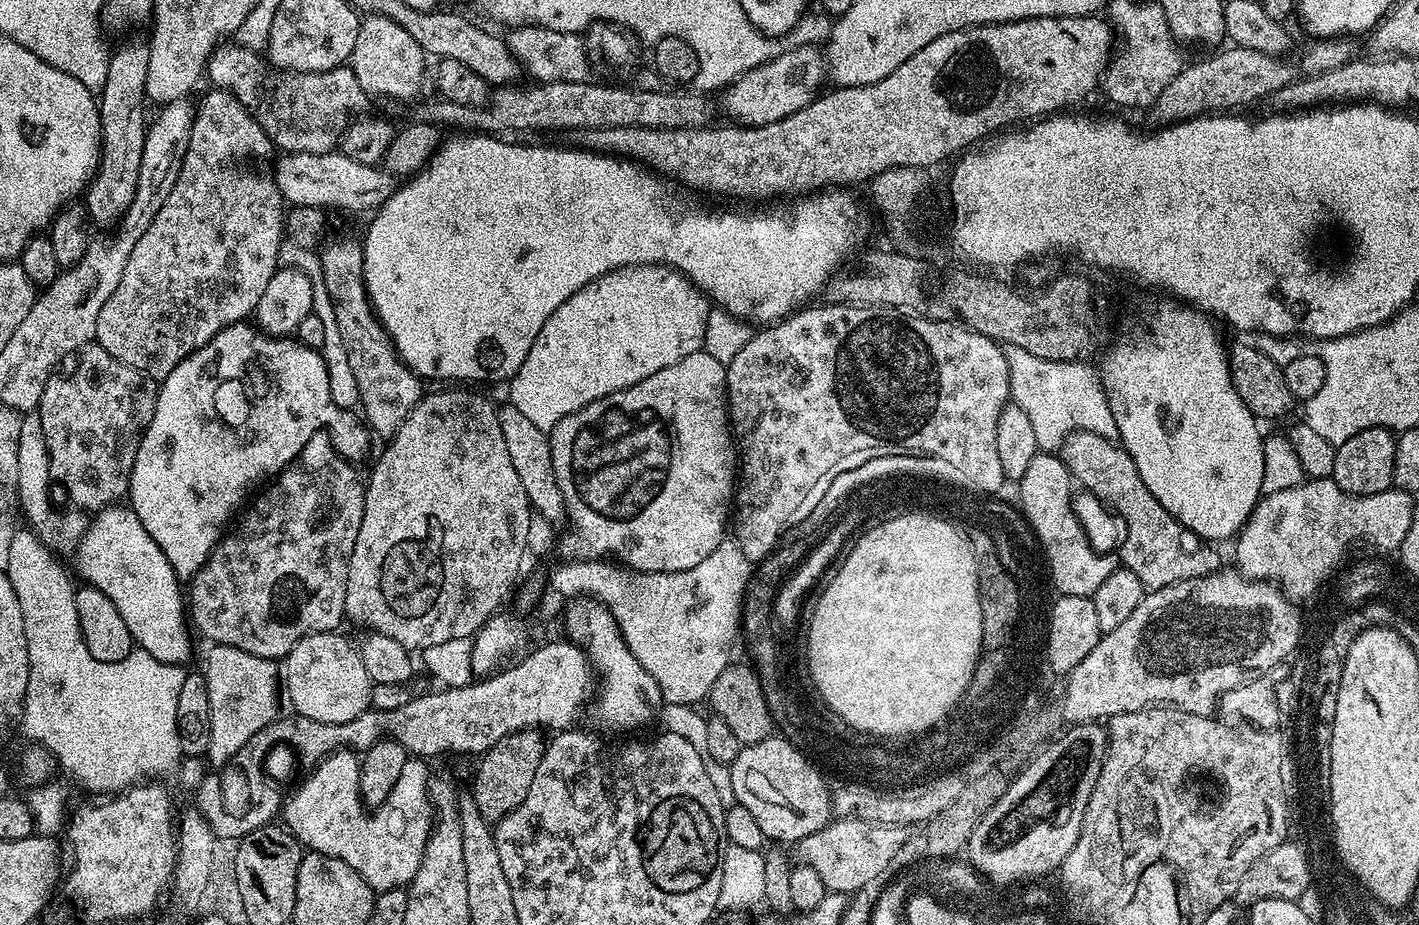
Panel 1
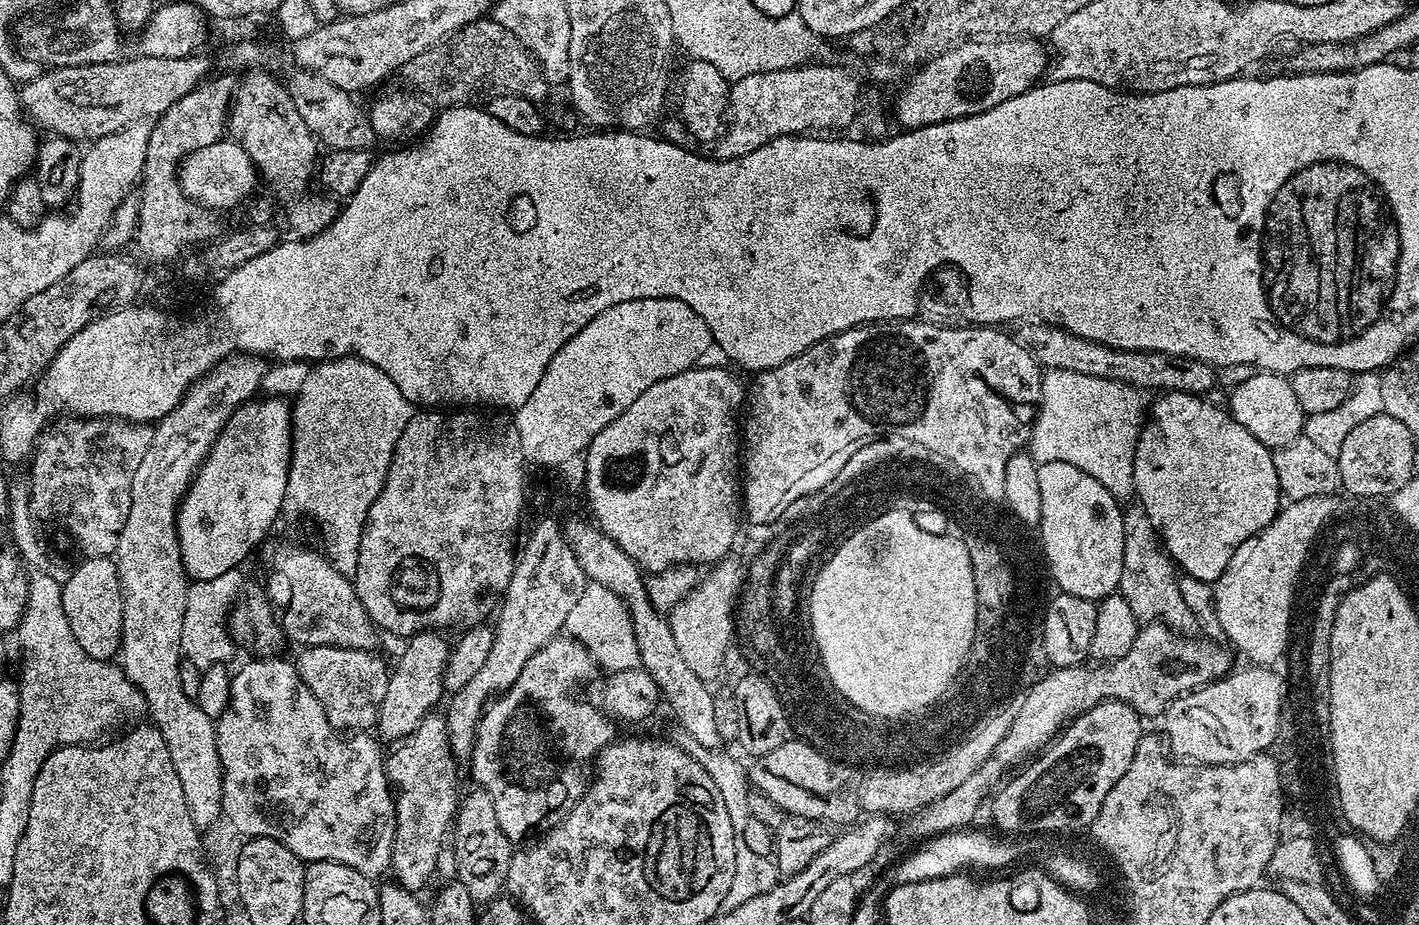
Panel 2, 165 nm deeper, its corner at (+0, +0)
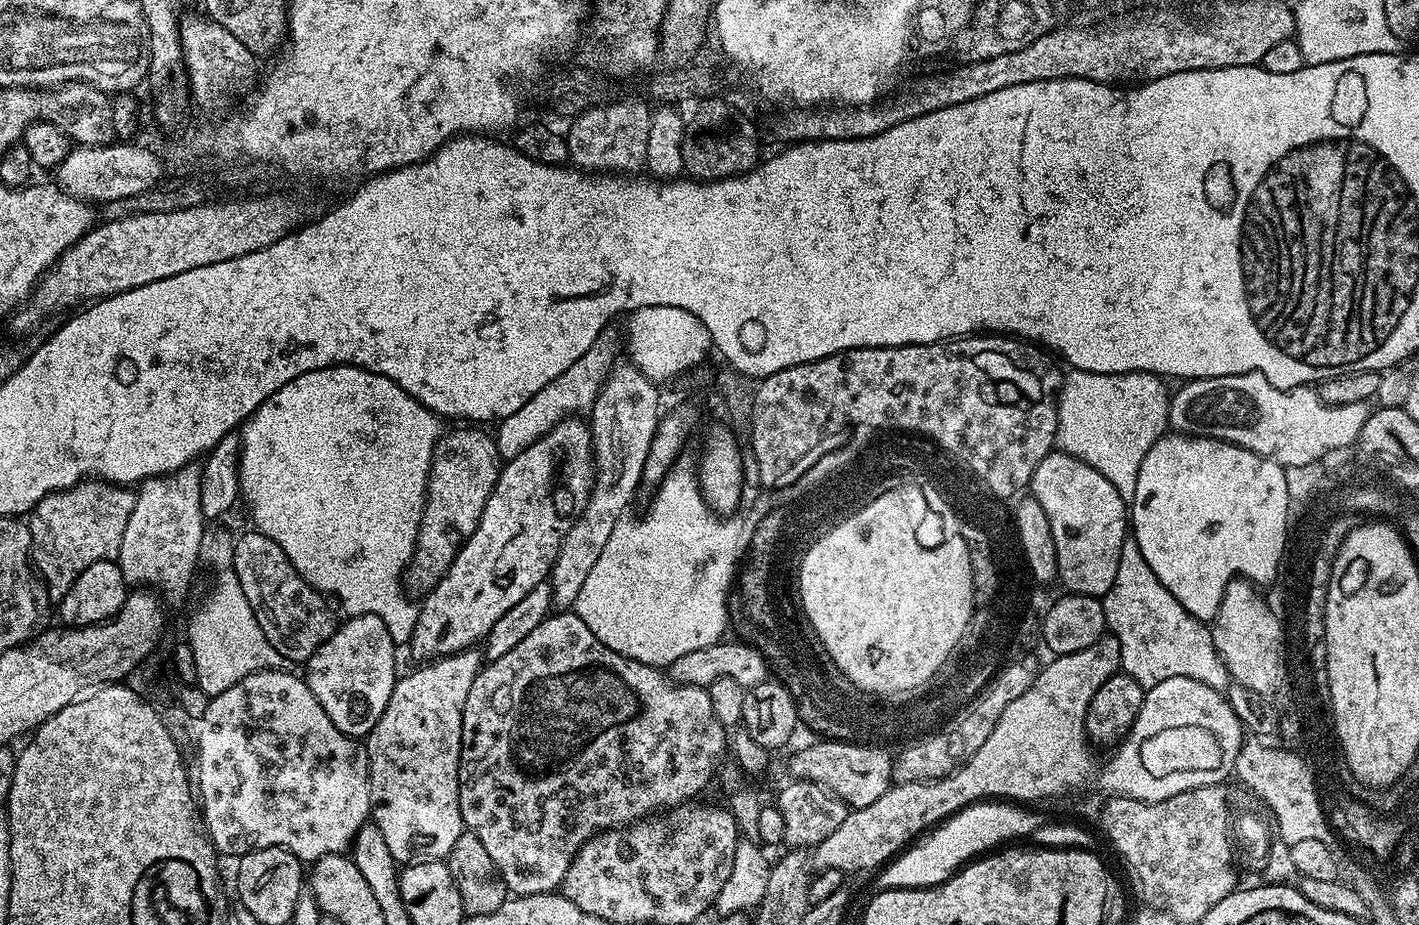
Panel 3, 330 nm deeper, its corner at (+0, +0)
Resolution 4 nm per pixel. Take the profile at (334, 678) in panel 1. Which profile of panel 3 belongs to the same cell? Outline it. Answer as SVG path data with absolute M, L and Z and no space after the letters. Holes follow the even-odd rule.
M362 614L347 617L337 627L336 632L326 642L322 643L306 661L303 679L308 681L314 698L326 710L330 722L342 730L342 734L353 738L367 737L370 730L382 718L382 710L386 710L386 702L390 702L390 694L394 694L394 686L398 679L396 672L396 652L398 645L390 638L390 630L386 630L386 622L378 618L378 614Z

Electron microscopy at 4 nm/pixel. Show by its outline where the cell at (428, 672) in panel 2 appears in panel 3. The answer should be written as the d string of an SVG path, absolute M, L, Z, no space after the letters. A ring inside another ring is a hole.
M569 418L558 422L558 426L551 428L542 438L526 446L518 458L507 461L501 467L498 482L486 500L474 534L470 534L470 538L458 550L443 578L433 588L427 589L425 596L428 597L420 604L410 645L410 651L417 656L417 661L427 662L441 656L453 656L456 652L469 651L476 643L479 645L490 634L494 622L498 622L498 618L502 618L510 606L522 602L522 598L526 598L534 586L549 579L572 521L582 514L592 487L596 484L592 429L580 420L583 419Z

